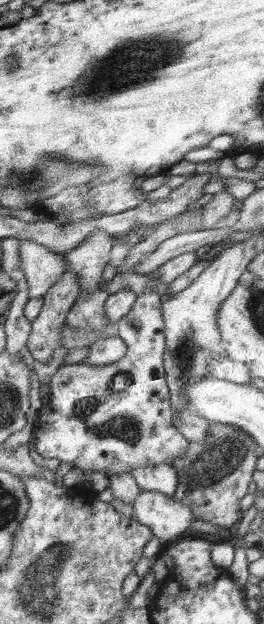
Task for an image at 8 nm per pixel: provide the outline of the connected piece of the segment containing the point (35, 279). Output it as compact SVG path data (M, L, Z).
M20 239L19 256L28 283L27 298L42 298L67 270L61 254L32 240Z

